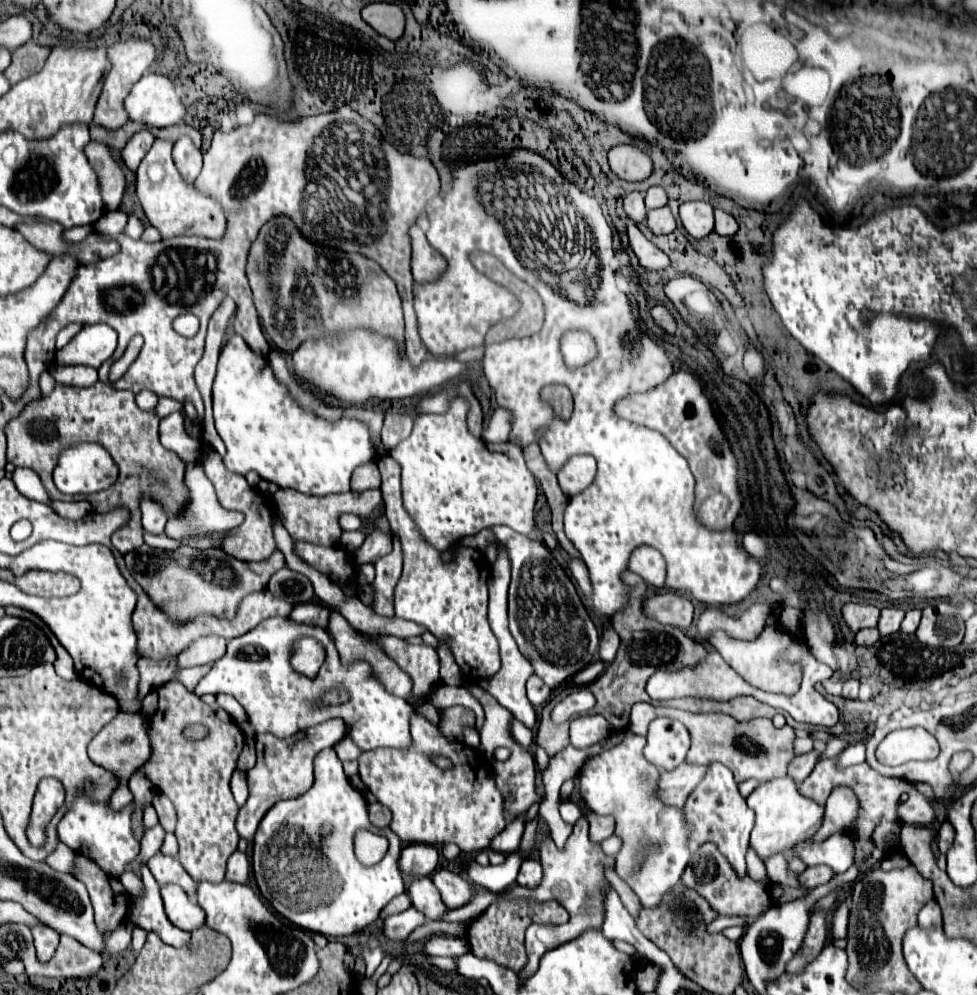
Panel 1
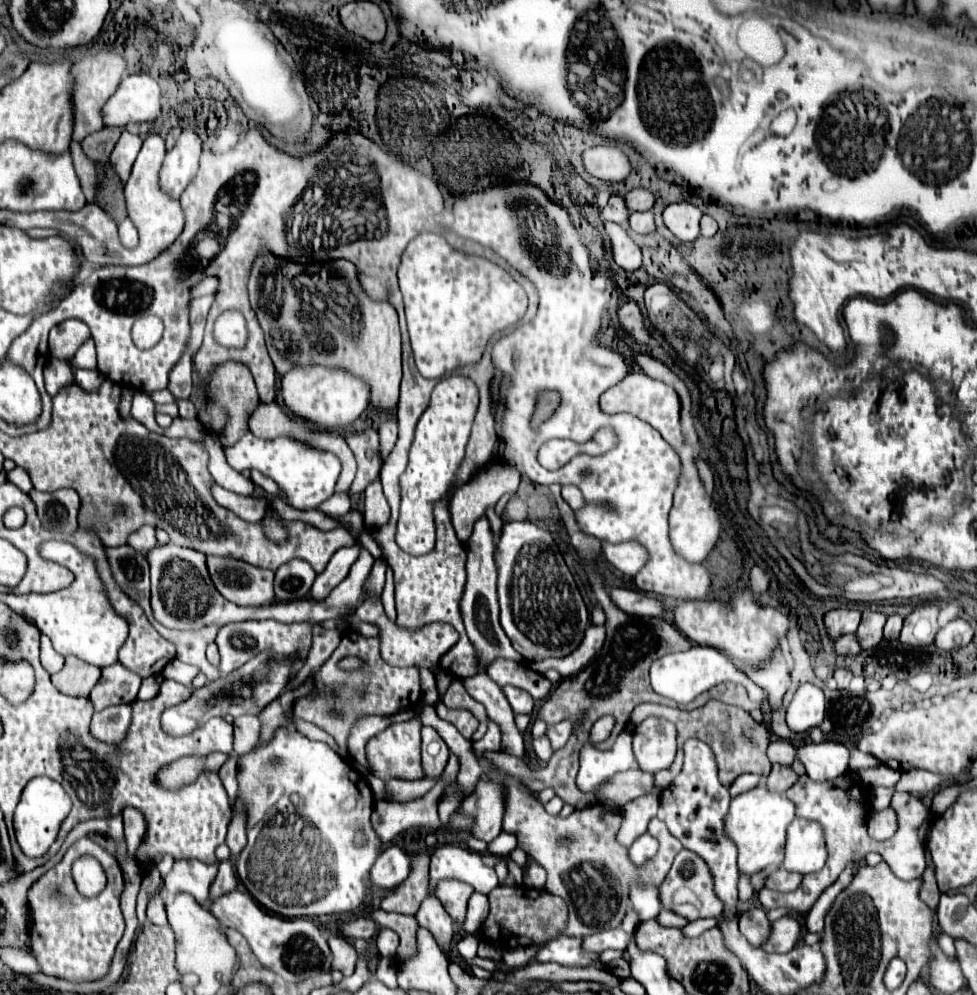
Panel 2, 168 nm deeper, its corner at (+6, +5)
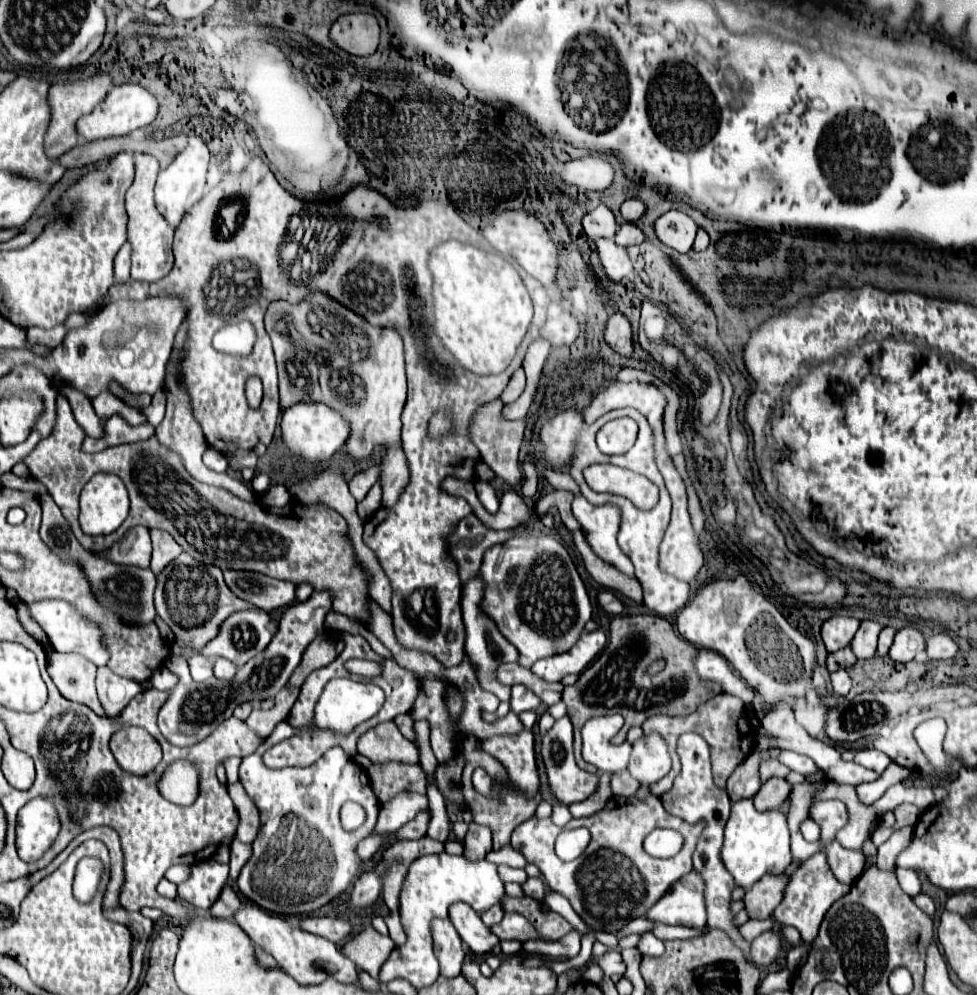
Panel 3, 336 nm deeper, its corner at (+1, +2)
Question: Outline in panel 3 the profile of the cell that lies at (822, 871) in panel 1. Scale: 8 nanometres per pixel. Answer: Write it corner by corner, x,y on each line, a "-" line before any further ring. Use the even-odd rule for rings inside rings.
764,876
764,880
758,880
750,890
746,890
742,902
748,918
770,918
774,908
782,900
784,884
788,884
788,878
784,876

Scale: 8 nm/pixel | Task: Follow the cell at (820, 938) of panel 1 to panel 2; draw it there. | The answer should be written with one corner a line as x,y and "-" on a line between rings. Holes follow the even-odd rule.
783,917
773,921
771,941
763,945
767,953
789,953
801,939
801,923
795,917

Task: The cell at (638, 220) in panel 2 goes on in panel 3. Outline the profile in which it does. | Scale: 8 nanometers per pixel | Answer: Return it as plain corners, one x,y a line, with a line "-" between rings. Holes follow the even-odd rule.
622,222
616,236
614,236
614,242
622,248
628,248
628,246
634,246
634,244
642,244
644,242
644,232
632,224
632,222

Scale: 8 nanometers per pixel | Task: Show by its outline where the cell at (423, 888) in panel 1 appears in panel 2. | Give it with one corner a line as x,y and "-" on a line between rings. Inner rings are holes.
427,895
417,911
417,921
421,927
429,929
433,933
433,937
437,939
437,943
443,949
451,947
451,939
453,939
453,919
447,915
447,911
443,909
441,901
435,895

